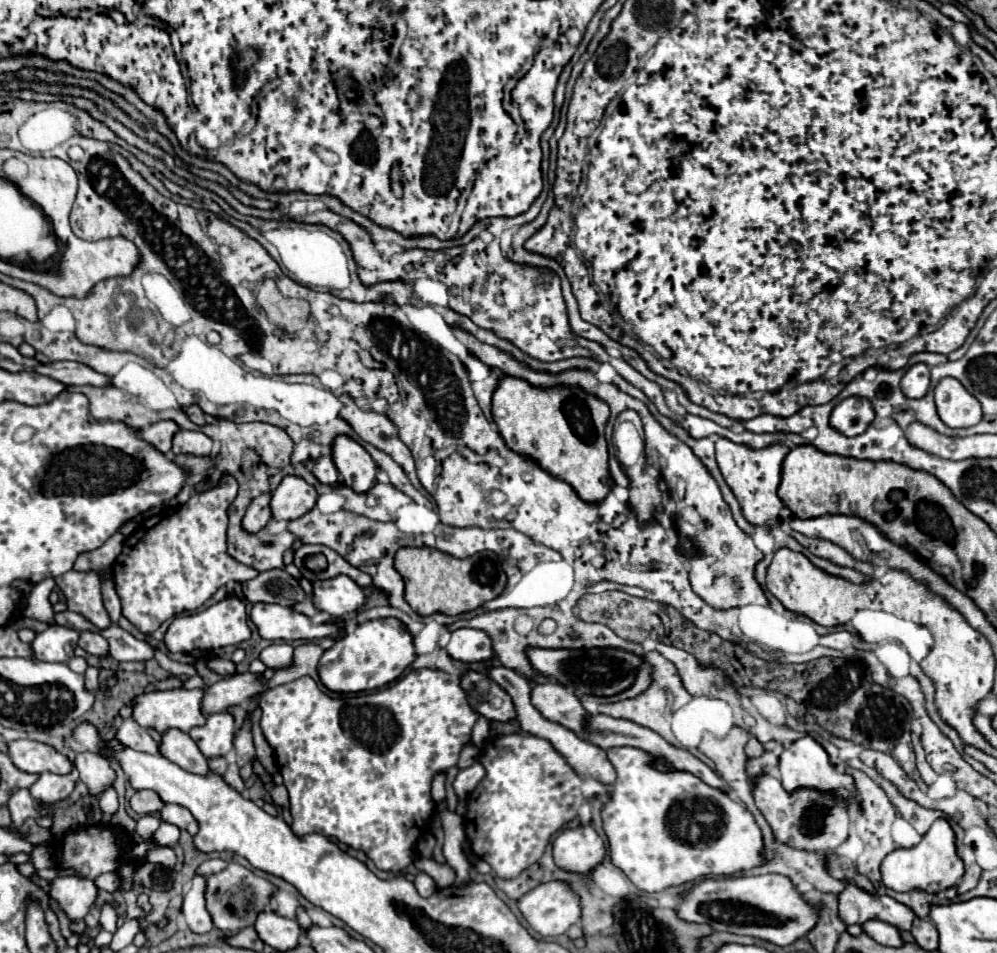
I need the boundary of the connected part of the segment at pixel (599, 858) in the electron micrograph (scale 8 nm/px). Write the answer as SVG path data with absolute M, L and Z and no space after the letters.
M593 826L563 830L553 840L553 858L555 864L559 864L559 868L565 872L575 872L583 878L589 878L595 866L603 862L605 846Z

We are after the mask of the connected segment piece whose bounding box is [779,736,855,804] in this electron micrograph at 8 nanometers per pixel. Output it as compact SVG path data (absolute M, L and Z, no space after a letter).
M805 736L805 738L785 746L785 750L779 758L779 772L781 772L783 788L787 792L795 792L799 788L811 788L811 790L819 790L819 792L835 792L835 796L839 796L839 800L843 800L845 804L855 804L853 778L847 774L839 774L837 768L831 766L827 752L811 736Z

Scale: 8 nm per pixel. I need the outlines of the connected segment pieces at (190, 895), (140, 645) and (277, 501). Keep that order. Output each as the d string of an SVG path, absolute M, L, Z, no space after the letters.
M195 876L195 878L191 880L189 892L187 892L185 898L183 898L183 908L181 908L187 926L189 926L193 932L197 932L197 934L205 934L205 932L203 932L203 922L207 924L207 926L205 926L207 932L209 932L211 926L213 926L211 916L209 916L207 910L205 910L203 892L205 892L205 878Z
M117 624L107 628L107 632L99 632L111 646L111 656L119 662L123 660L149 660L153 658L153 648L147 642L135 640L129 632L121 630Z
M285 476L271 496L271 512L275 520L295 520L309 512L317 502L317 492L303 478Z

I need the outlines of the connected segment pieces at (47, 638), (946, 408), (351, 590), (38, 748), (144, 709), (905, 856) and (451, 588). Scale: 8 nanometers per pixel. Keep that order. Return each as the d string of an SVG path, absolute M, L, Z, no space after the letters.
M49 626L45 632L39 632L31 642L33 660L45 662L69 662L73 658L73 648L79 640L79 632L63 626Z
M943 378L935 386L935 404L939 418L949 428L969 428L981 422L981 404L955 378Z
M335 576L331 580L315 580L311 600L317 610L327 612L331 616L343 616L361 608L365 596L351 578Z
M35 740L9 742L9 756L19 770L31 774L41 774L41 772L67 774L73 770L73 762L65 754L57 752L53 746Z
M185 688L141 694L129 702L133 710L131 718L143 728L155 728L159 734L167 732L167 728L189 732L191 728L205 722L201 698L203 690Z
M939 818L929 832L921 838L921 842L913 848L895 850L881 862L881 878L883 884L895 892L911 892L923 890L929 894L937 894L951 886L957 886L963 876L963 862L955 854L955 834L947 820Z
M401 548L395 554L395 570L405 582L405 600L419 616L435 612L457 616L479 608L505 590L505 574L493 552L479 552L471 558L453 558L435 548Z

